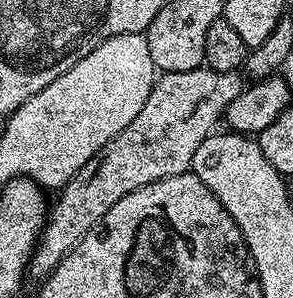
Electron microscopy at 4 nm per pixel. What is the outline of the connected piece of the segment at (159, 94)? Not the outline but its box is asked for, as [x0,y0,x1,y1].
[27,68,243,280]

